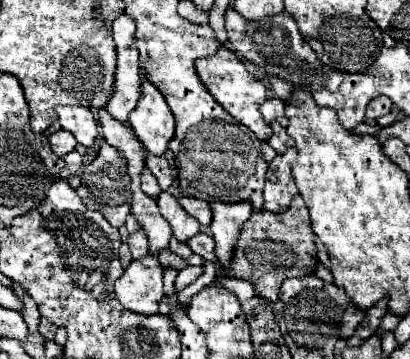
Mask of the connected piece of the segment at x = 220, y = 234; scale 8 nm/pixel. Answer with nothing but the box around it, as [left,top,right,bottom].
[211,202,253,266]

